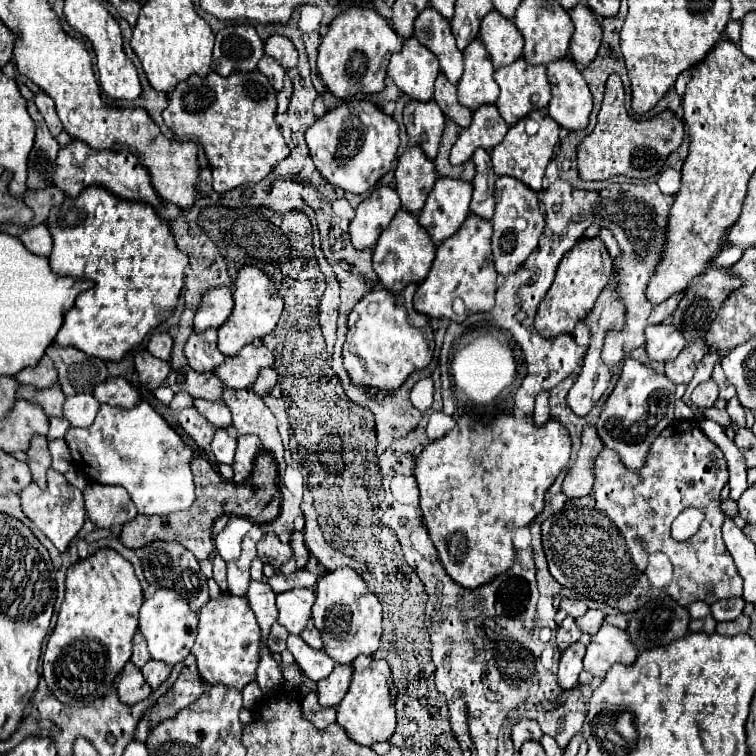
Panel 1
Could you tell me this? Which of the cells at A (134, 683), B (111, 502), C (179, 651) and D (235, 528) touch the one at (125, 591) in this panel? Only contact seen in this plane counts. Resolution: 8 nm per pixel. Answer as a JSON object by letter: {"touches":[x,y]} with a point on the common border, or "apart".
{"A":{"touches":[120,672]},"B":"apart","C":{"touches":[138,614]},"D":"apart"}

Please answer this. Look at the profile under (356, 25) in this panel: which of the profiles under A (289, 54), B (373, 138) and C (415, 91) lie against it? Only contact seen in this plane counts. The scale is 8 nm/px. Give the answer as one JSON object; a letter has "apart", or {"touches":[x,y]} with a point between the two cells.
{"A":"apart","B":{"touches":[353,98]},"C":{"touches":[390,58]}}

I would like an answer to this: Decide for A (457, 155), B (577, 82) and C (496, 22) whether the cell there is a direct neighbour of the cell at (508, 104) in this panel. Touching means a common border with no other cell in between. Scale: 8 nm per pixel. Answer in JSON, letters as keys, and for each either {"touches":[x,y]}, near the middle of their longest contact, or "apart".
{"A":{"touches":[501,116]},"B":{"touches":[549,86]},"C":{"touches":[510,64]}}

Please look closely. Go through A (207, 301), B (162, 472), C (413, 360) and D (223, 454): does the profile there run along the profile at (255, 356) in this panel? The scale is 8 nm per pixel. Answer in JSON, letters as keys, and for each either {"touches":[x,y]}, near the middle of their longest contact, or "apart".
{"A":"apart","B":"apart","C":"apart","D":"apart"}

